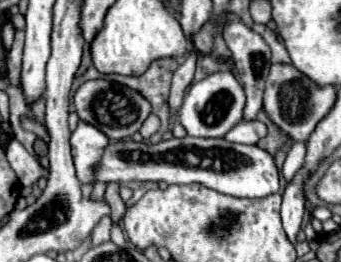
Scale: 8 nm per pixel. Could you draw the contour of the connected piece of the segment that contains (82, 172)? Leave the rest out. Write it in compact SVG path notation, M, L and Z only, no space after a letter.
M79 121L77 129L71 133L71 153L77 169L77 179L81 183L93 185L95 165L101 159L101 151L107 147L107 137L93 125Z

